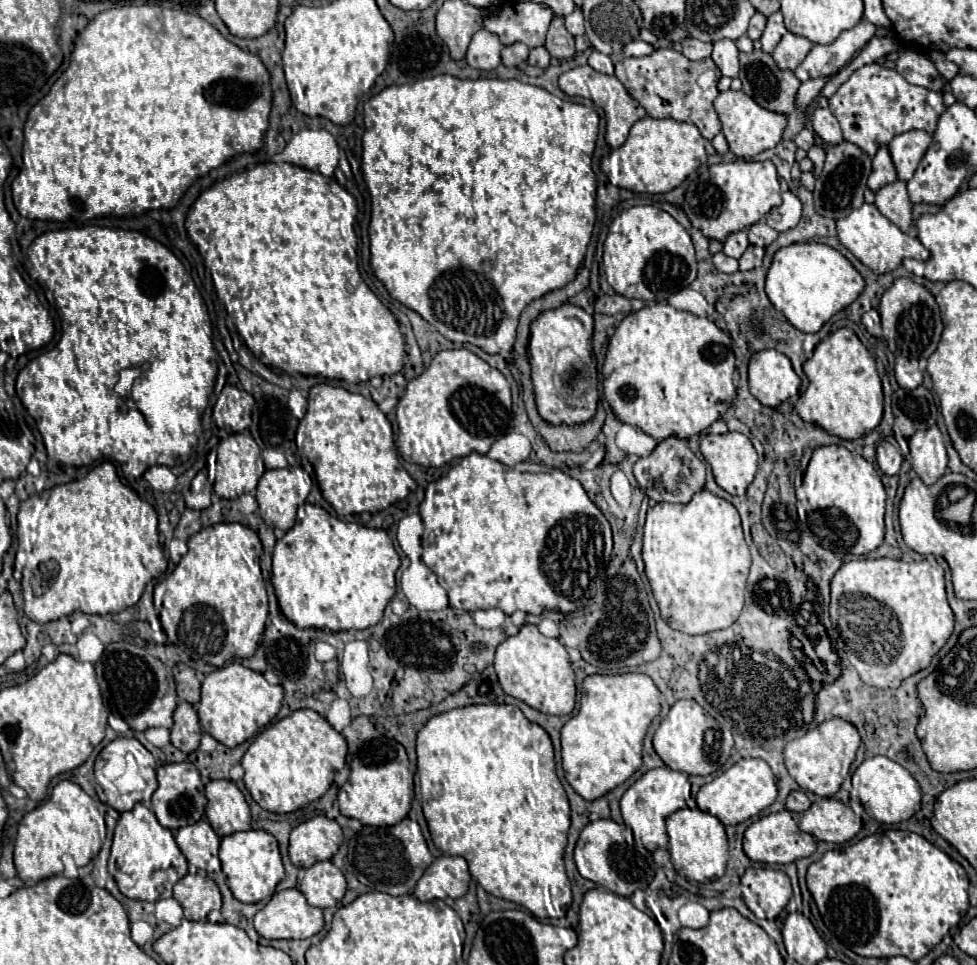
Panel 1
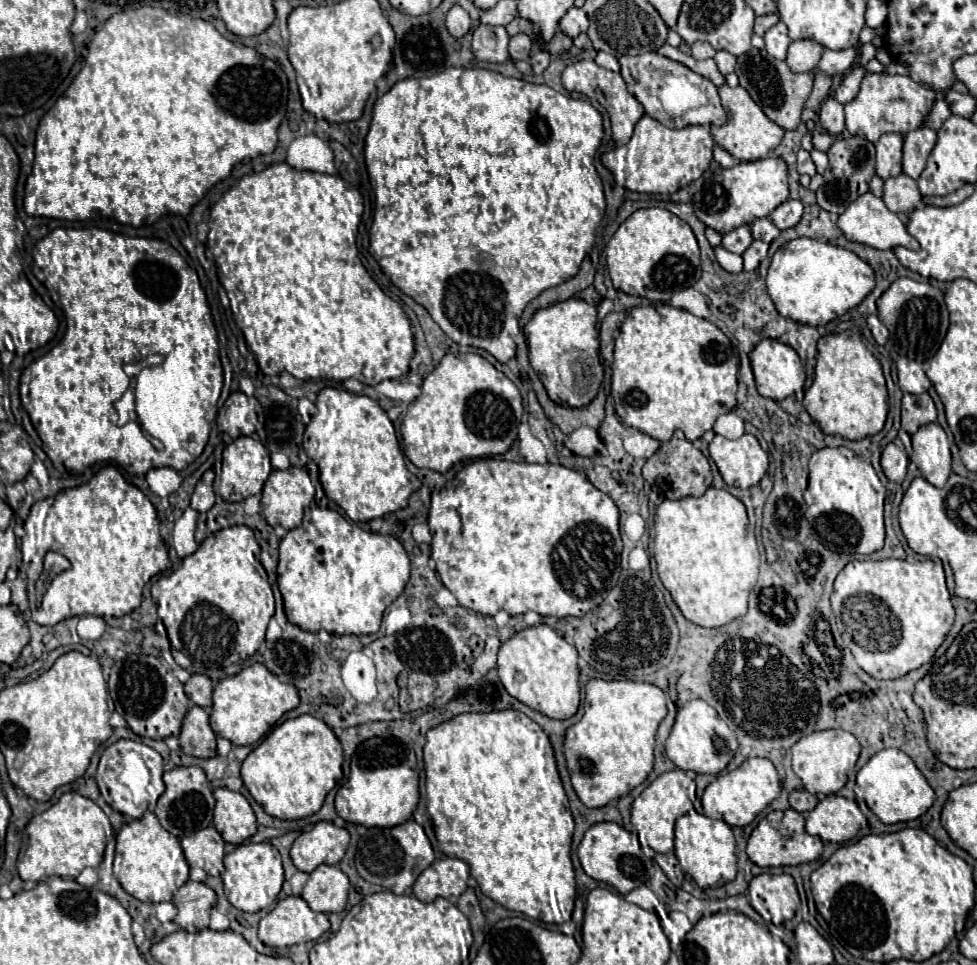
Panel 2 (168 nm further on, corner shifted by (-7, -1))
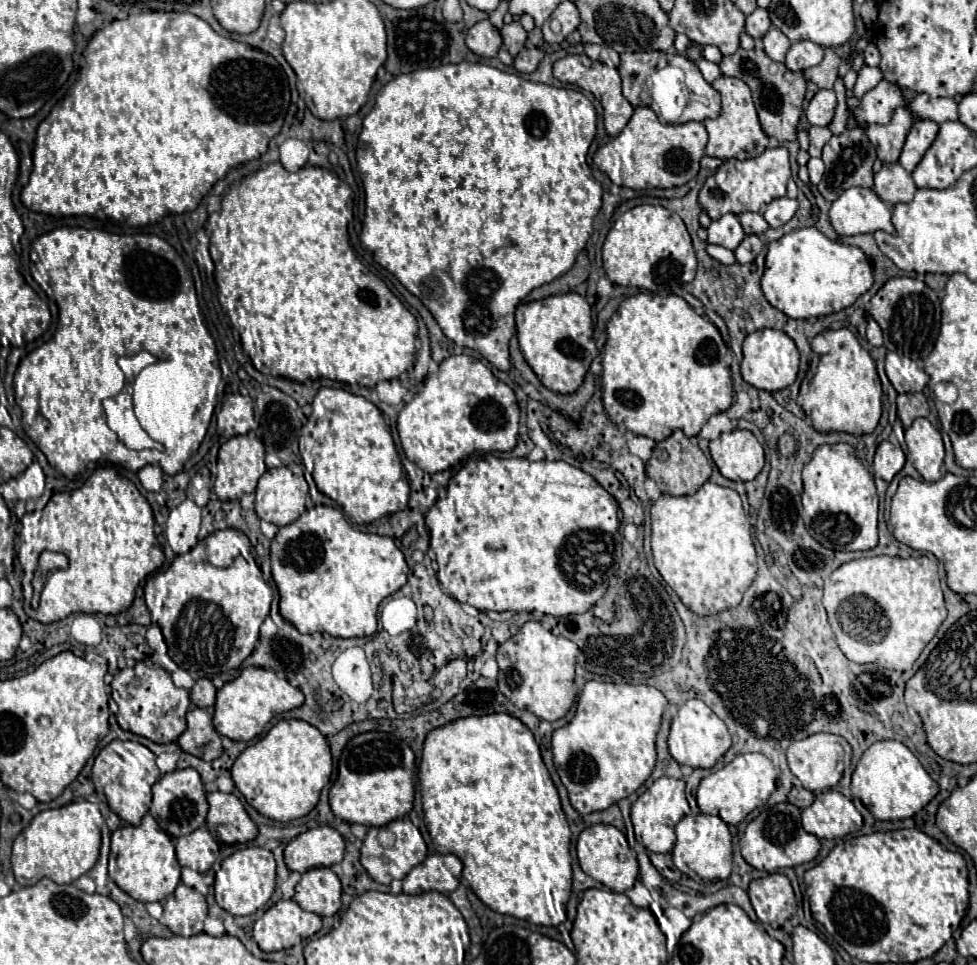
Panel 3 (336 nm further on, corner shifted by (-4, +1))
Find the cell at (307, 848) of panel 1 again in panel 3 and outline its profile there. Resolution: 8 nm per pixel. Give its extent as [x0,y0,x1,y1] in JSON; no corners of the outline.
[285,825,345,873]

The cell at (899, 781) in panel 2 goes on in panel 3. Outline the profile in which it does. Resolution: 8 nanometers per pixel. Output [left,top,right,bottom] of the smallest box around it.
[851,741,939,821]

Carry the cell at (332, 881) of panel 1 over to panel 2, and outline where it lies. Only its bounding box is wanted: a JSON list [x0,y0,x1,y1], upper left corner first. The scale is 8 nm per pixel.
[302,865,350,913]

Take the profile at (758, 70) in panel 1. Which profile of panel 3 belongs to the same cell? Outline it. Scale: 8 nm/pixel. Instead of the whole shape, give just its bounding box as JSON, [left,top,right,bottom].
[719,47,805,141]

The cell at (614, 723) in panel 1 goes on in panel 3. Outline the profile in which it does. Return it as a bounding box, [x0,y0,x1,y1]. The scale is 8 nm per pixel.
[551,681,667,815]

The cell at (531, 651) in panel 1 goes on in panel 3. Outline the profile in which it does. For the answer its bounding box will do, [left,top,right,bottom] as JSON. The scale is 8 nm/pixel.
[497,621,579,721]

